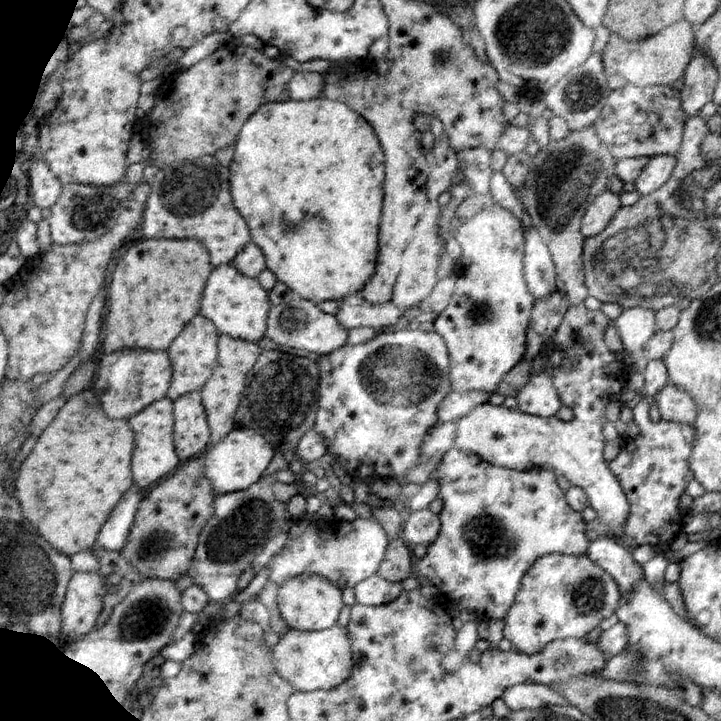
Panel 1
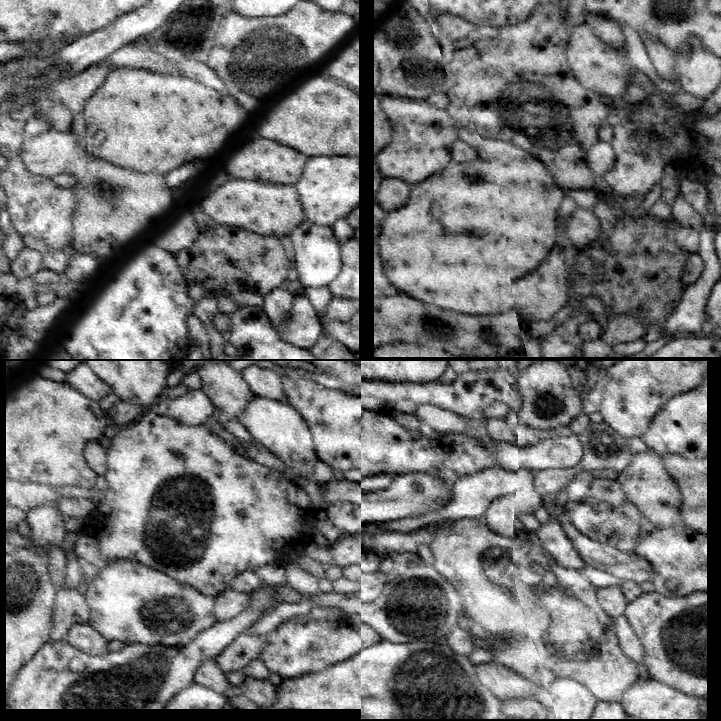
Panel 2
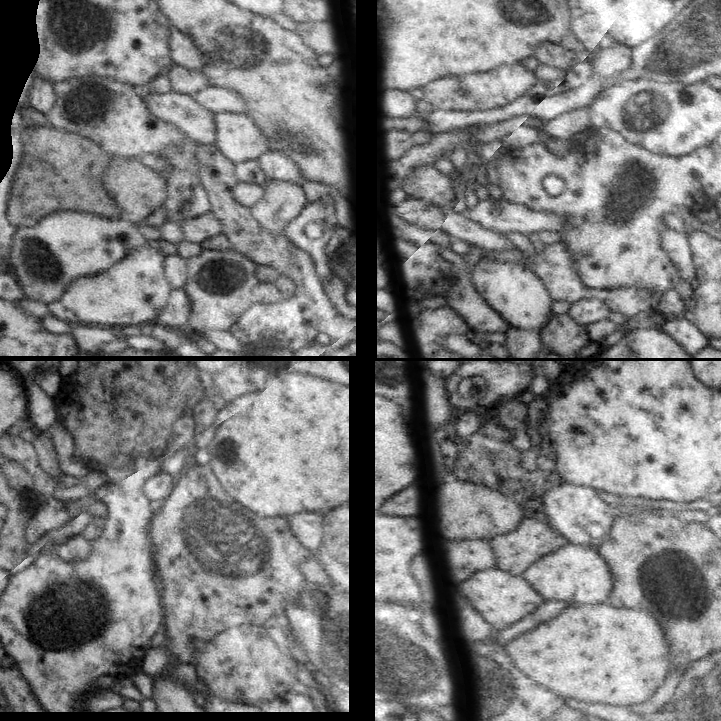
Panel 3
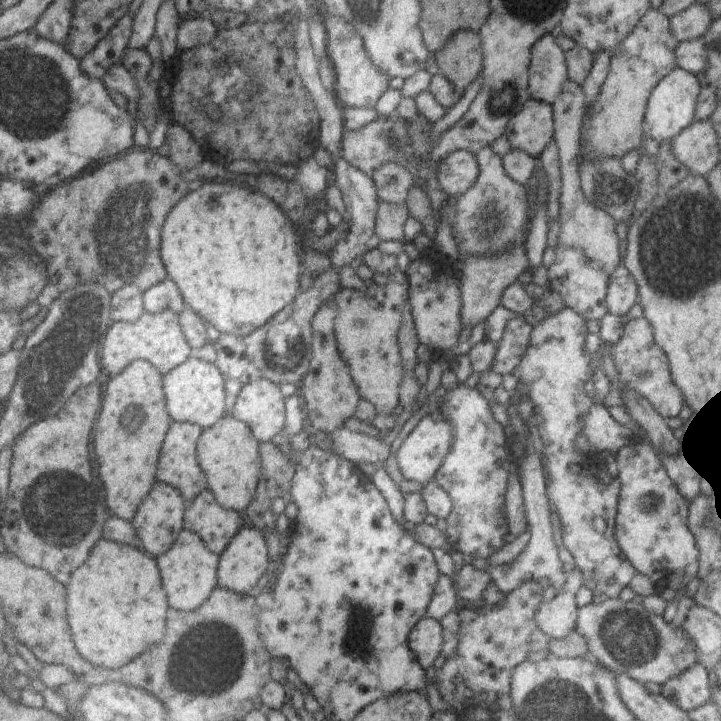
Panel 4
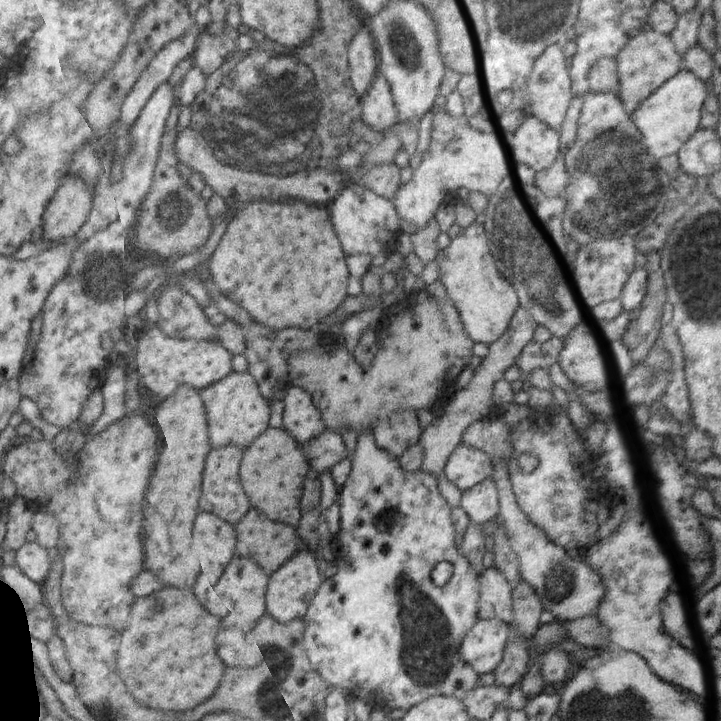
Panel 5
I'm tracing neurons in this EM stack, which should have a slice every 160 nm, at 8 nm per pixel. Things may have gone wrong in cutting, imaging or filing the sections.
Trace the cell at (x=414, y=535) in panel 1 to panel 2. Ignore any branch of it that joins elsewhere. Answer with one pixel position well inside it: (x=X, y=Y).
(x=189, y=410)

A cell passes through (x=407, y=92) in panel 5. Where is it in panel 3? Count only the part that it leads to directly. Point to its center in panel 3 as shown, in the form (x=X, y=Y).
(x=46, y=256)

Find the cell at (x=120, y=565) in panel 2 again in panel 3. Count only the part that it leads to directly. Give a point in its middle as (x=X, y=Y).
(x=675, y=119)

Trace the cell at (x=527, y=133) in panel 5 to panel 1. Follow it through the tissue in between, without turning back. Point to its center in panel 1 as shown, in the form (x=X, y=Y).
(x=659, y=169)

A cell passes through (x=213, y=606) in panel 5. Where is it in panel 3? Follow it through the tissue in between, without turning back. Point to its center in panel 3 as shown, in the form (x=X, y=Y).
(x=504, y=599)

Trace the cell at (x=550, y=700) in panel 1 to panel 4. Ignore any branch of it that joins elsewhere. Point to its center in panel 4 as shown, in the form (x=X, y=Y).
(x=559, y=618)

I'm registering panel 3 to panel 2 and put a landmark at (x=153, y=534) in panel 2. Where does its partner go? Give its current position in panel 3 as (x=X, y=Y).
(x=652, y=189)

